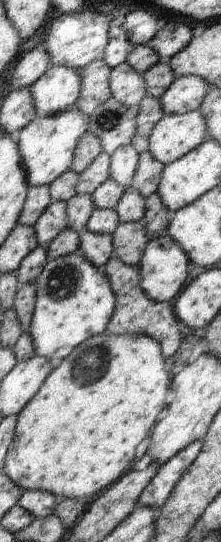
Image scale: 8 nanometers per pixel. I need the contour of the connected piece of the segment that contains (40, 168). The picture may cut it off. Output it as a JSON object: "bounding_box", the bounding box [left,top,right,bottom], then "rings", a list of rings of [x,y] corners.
{"bounding_box":[16,106,89,187],"rings":[[[73,106],[68,111],[54,115],[37,116],[16,134],[16,143],[19,145],[19,153],[27,171],[27,183],[30,187],[50,185],[57,177],[70,170],[77,143],[83,137],[83,133],[88,132],[89,116]]]}

